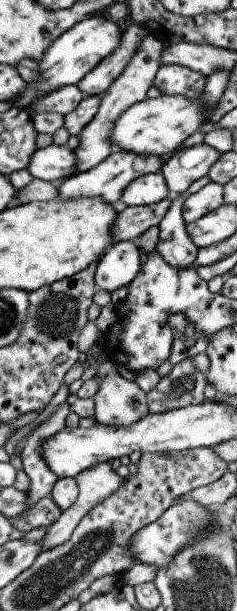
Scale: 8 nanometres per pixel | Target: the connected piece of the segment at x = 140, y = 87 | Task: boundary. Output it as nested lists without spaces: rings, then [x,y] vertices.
[[[148,33],[142,36],[120,75],[117,75],[110,87],[104,93],[101,93],[99,96],[100,103],[94,117],[76,135],[78,144],[72,150],[75,158],[73,165],[74,174],[96,167],[111,154],[112,145],[109,138],[111,137],[113,123],[125,109],[128,109],[128,106],[146,99],[146,91],[153,85],[155,73],[161,64],[162,50],[163,45],[152,34]]]

